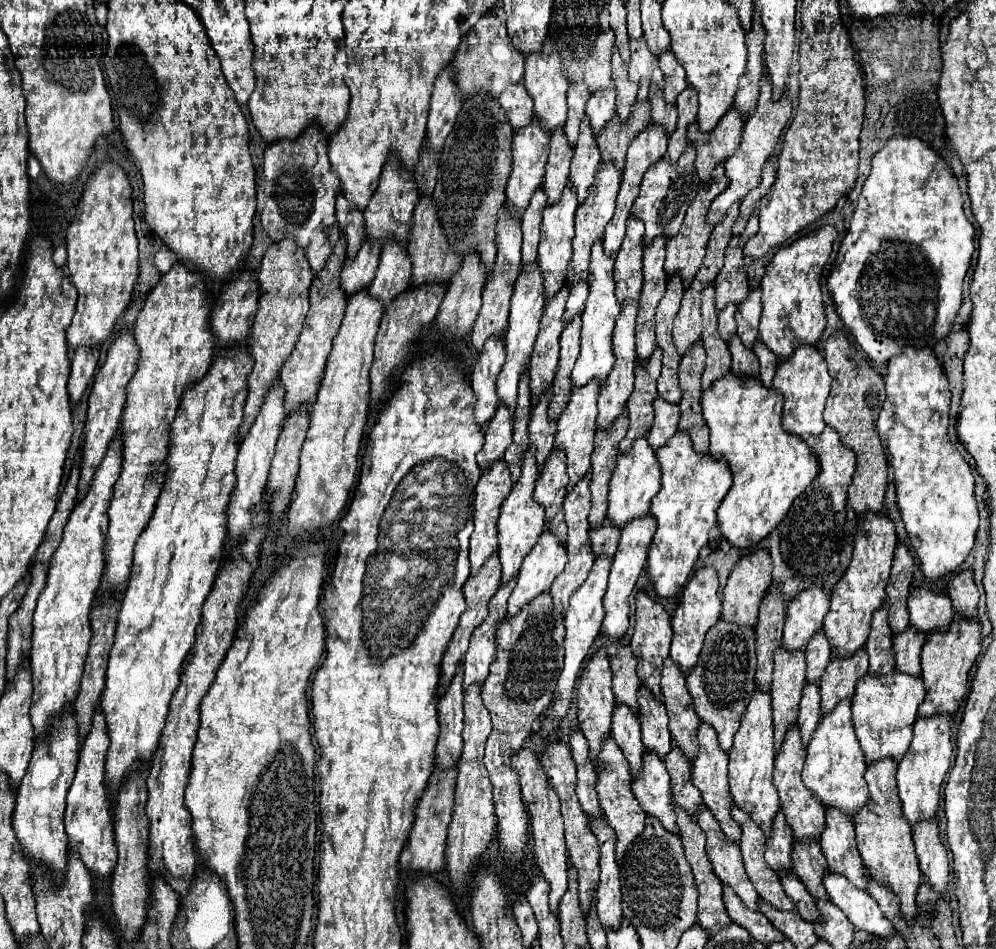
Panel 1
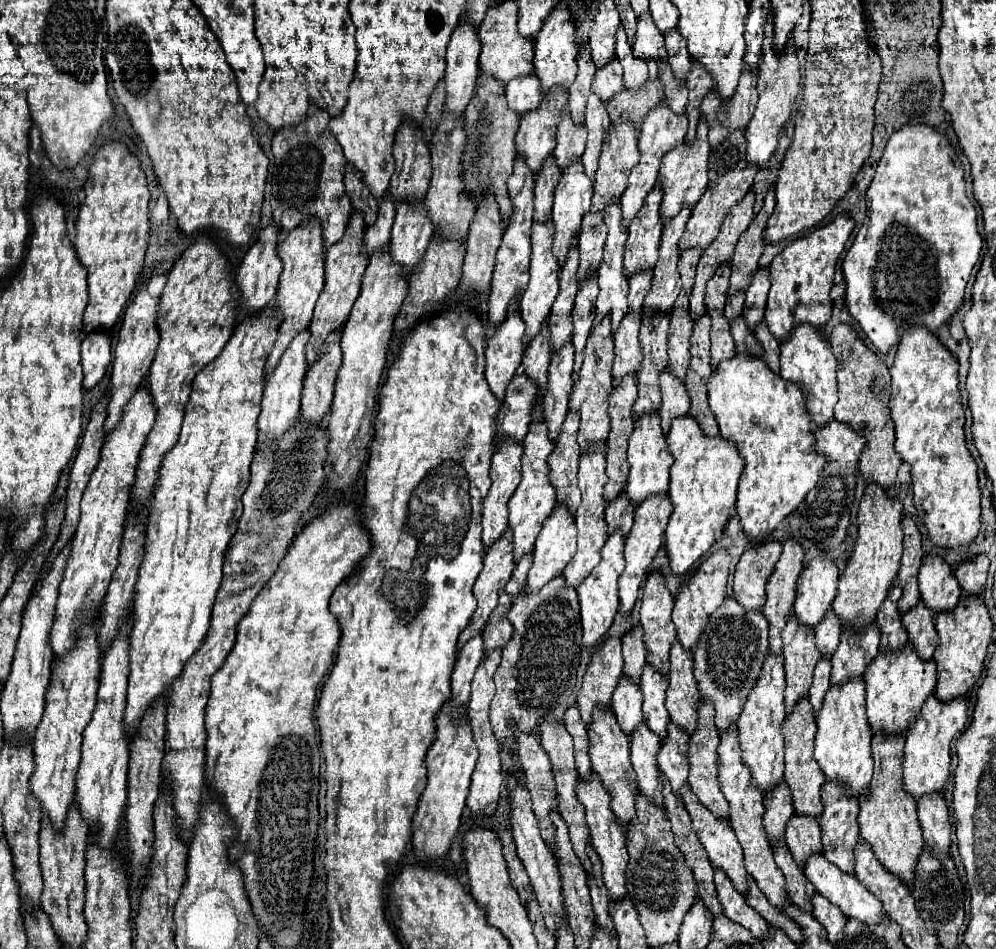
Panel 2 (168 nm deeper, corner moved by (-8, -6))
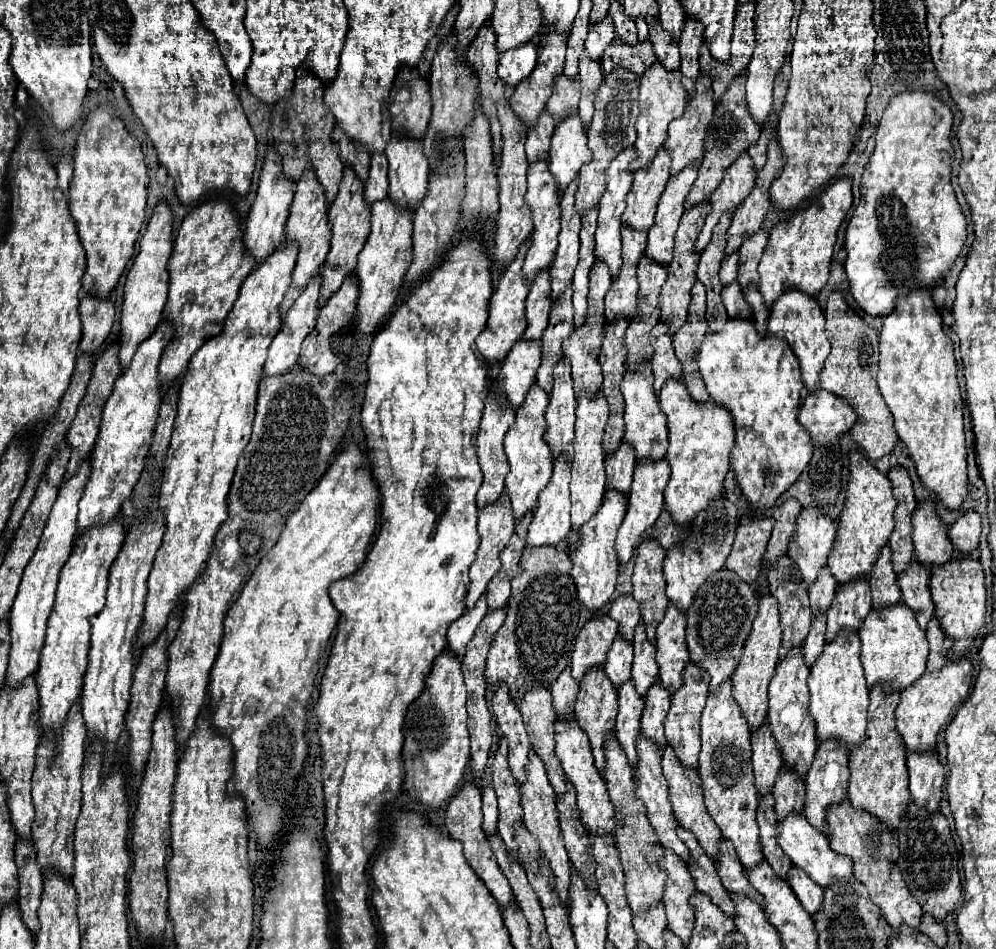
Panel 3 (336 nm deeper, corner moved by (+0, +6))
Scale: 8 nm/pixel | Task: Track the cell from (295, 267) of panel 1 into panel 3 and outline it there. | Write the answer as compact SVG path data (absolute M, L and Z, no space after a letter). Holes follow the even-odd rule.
M305 170L301 180L297 182L297 190L295 190L295 198L291 202L289 208L289 218L285 224L285 242L289 244L297 244L299 246L299 254L297 254L297 262L295 262L295 270L291 276L291 288L287 290L279 312L281 316L285 316L285 312L293 306L293 302L297 300L297 296L305 290L305 286L309 284L309 280L317 274L317 270L323 266L325 262L325 254L329 252L329 238L331 238L331 230L327 226L327 206L325 206L325 194L321 184L317 182L315 174L311 174L311 170Z

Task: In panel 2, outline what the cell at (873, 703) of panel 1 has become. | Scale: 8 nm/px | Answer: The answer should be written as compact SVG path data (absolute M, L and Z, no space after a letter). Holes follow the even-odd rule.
M905 644L897 652L879 652L867 666L863 678L867 684L867 718L873 732L905 734L913 718L917 718L925 698L935 690L937 668L933 660L919 658L913 644Z

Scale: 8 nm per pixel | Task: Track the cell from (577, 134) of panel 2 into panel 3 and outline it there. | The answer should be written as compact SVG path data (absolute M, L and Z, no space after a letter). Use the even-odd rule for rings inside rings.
M559 76L553 88L551 98L547 100L547 110L555 122L565 120L573 110L577 110L579 102L579 82Z

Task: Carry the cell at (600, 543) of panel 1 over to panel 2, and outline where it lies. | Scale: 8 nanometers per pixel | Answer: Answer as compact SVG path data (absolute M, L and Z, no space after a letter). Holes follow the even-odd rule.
M623 490L613 502L607 504L605 520L607 520L609 532L613 532L615 528L621 528L623 534L627 536L627 532L633 526L633 512L635 512L635 506L633 506L633 502L629 502L629 498L627 498L627 494Z

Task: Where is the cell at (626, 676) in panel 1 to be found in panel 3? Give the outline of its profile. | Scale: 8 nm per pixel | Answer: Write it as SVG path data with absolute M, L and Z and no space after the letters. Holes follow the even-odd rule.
M619 596L619 598L613 602L613 606L611 606L611 610L609 610L609 616L619 622L619 634L621 634L627 642L633 642L633 630L635 630L635 626L637 626L639 620L641 620L637 600L633 600L631 596Z

